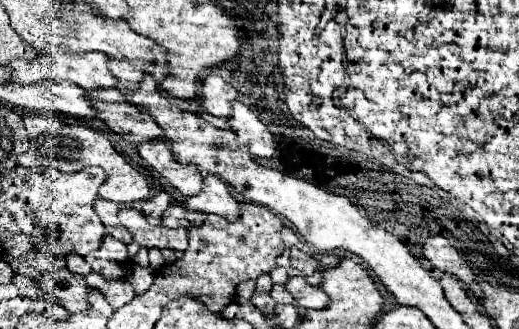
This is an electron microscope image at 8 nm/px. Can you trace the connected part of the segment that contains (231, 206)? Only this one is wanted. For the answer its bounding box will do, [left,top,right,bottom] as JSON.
[181,176,239,222]

